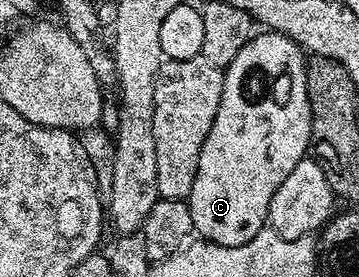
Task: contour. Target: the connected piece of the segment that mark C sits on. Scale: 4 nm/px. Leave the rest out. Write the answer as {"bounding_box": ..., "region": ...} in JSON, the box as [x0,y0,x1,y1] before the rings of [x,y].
{"bounding_box":[185,30,311,247],"region":[[[264,30],[262,33],[252,34],[250,41],[225,68],[221,105],[217,105],[217,117],[213,117],[213,129],[209,129],[209,137],[205,137],[205,145],[201,149],[201,161],[197,161],[197,177],[193,177],[193,189],[185,200],[189,213],[193,217],[194,234],[200,240],[230,247],[245,245],[245,241],[257,237],[257,233],[264,230],[269,213],[269,201],[273,201],[273,193],[277,193],[277,185],[281,185],[281,181],[285,181],[285,177],[293,173],[294,167],[304,159],[311,146],[311,106],[307,92],[307,65],[305,52],[299,44],[282,35],[280,31]]]}

